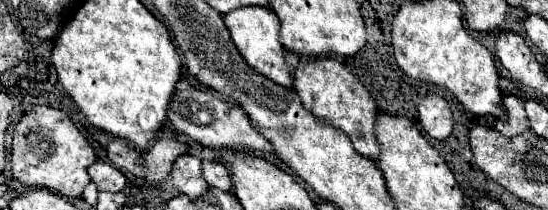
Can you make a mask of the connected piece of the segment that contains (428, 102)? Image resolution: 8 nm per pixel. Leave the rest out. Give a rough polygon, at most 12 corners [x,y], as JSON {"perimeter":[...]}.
{"perimeter":[[439,95],[419,103],[427,135],[445,141],[453,133],[453,113]]}

